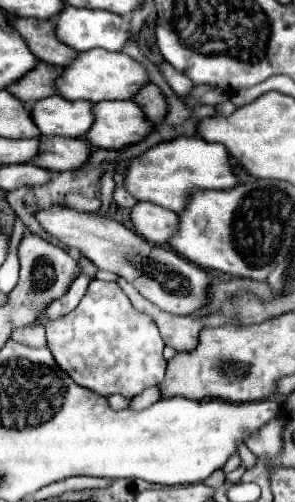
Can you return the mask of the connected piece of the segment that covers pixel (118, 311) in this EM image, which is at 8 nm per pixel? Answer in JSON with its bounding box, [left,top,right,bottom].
[45,278,165,398]

